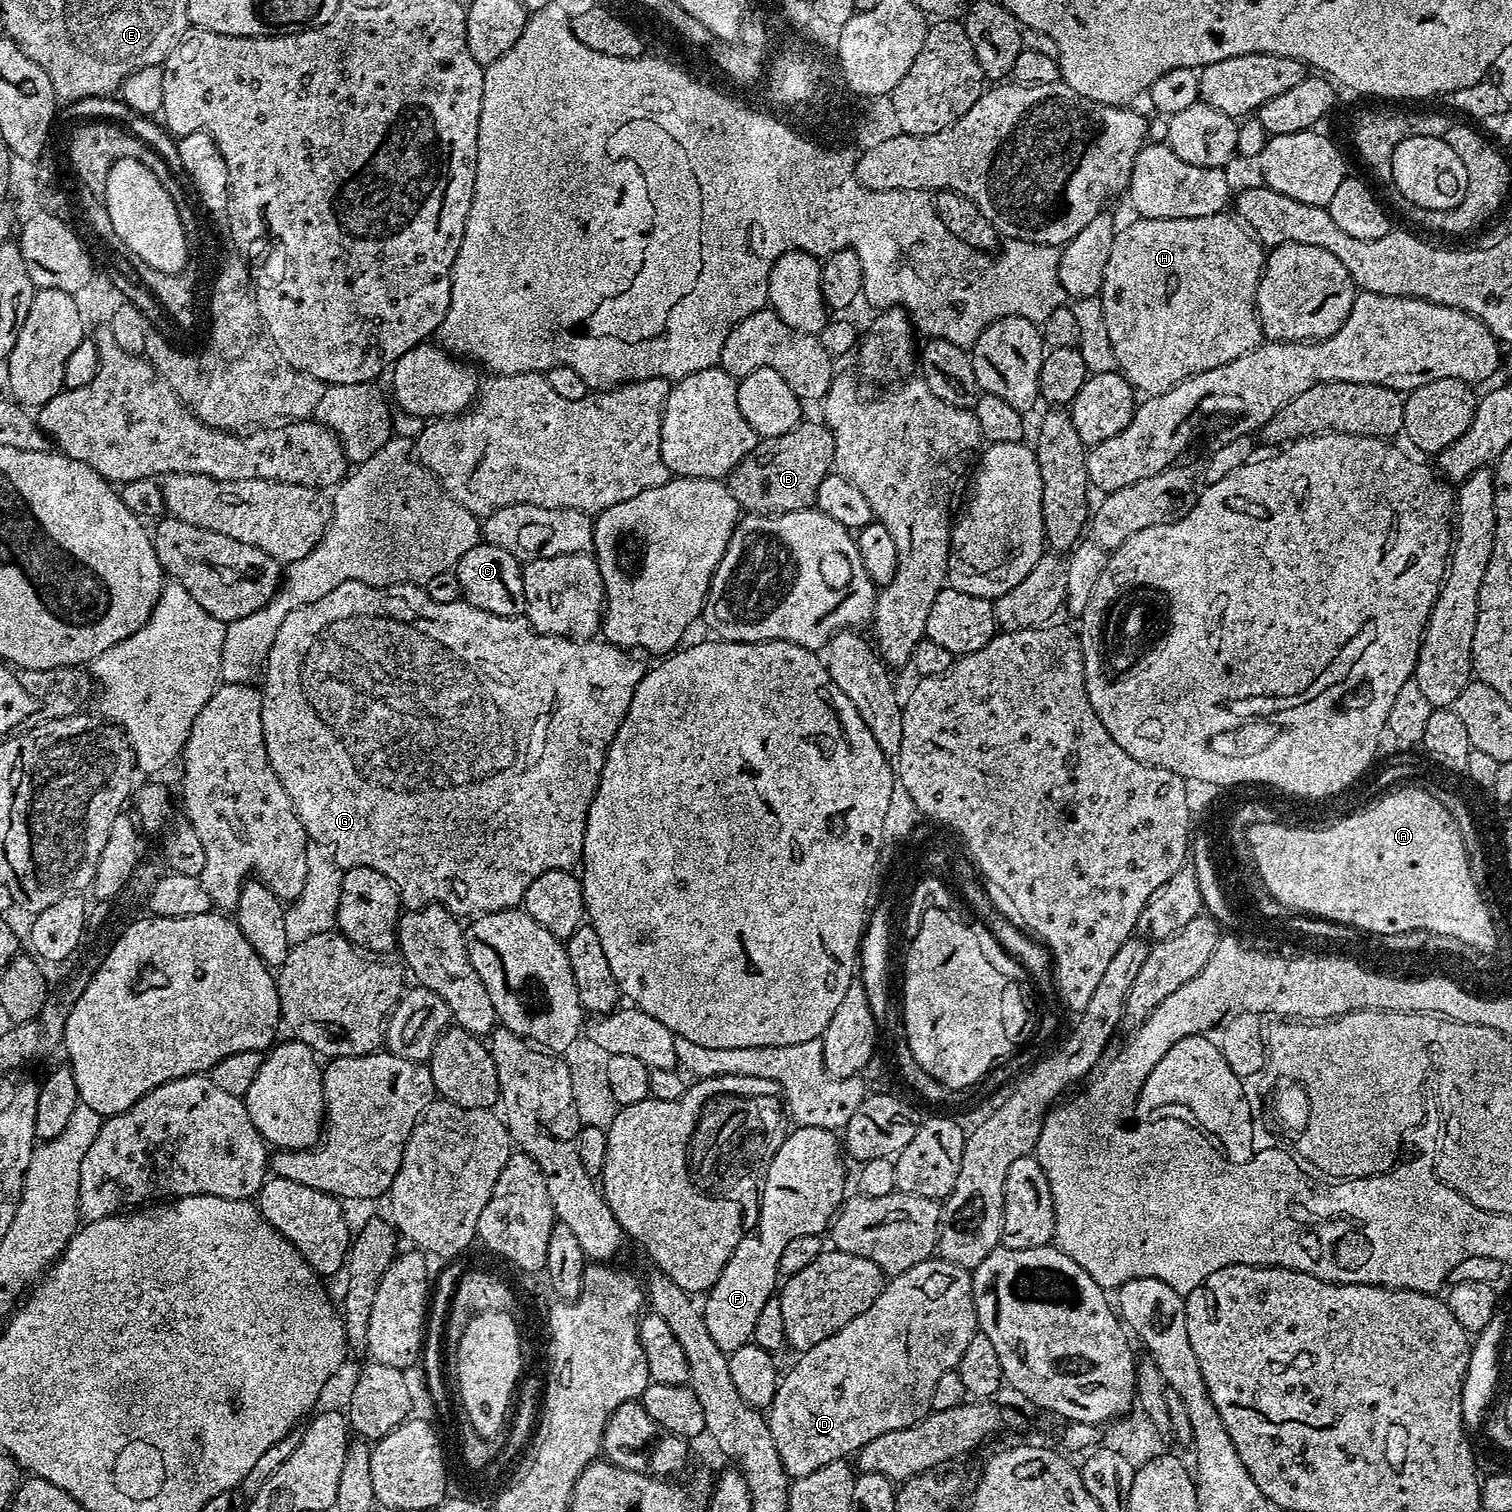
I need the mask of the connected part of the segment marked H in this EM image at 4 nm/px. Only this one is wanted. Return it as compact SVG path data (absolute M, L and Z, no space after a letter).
M1219 214L1210 217L1170 218L1169 220L1145 220L1136 218L1133 224L1128 224L1125 228L1123 225L1123 227L1117 231L1116 237L1114 238L1114 246L1110 246L1110 262L1106 262L1106 274L1104 275L1104 281L1098 293L1098 299L1104 311L1104 317L1106 318L1106 330L1110 333L1110 342L1114 345L1114 358L1116 359L1119 371L1129 380L1129 382L1131 382L1137 393L1157 396L1166 390L1170 390L1174 386L1178 386L1183 380L1189 380L1194 374L1202 374L1206 370L1214 370L1214 366L1226 366L1226 362L1234 362L1234 358L1242 358L1242 354L1254 350L1261 344L1262 333L1260 331L1260 316L1256 312L1256 291L1260 285L1260 276L1264 272L1266 249L1264 245L1244 227L1239 219L1233 218L1231 215L1229 216L1230 217L1228 217L1228 214Z

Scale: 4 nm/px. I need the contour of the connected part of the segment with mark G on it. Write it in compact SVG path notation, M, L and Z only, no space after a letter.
M351 580L350 582L342 582L342 586L334 586L334 590L330 590L330 594L326 594L326 598L318 598L318 602L300 604L298 610L290 610L290 614L286 614L282 626L278 626L278 634L274 634L274 646L270 646L266 667L263 669L263 672L265 671L264 684L262 683L260 697L262 734L266 742L268 757L274 766L274 774L278 774L309 841L324 848L338 867L343 870L350 868L378 870L378 874L387 878L400 893L400 902L405 909L425 908L427 904L443 904L457 918L465 918L464 916L472 918L477 914L521 907L528 883L533 876L541 876L550 870L572 870L575 869L575 864L577 867L581 863L584 855L586 818L590 810L590 802L598 790L598 782L602 774L602 766L606 762L608 747L612 744L614 734L618 734L618 726L622 726L622 718L626 718L626 710L630 710L630 698L634 698L634 690L646 671L646 664L635 660L632 656L635 655L631 651L617 648L615 644L607 643L600 638L567 640L561 636L544 636L533 628L527 615L524 614L500 617L498 614L487 613L486 610L480 610L477 606L468 604L463 598L449 604L434 602L434 598L430 598L430 594L426 594L419 584L388 584L384 588L379 588L373 584Z

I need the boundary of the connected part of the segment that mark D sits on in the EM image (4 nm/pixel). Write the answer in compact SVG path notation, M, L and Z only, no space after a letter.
M933 1258L891 1277L878 1298L874 1298L870 1310L862 1310L842 1330L799 1353L796 1365L779 1377L772 1403L766 1409L766 1419L770 1438L774 1438L778 1458L789 1477L814 1474L830 1462L851 1457L881 1434L914 1426L932 1411L930 1397L938 1378L960 1365L962 1354L977 1331L969 1269Z

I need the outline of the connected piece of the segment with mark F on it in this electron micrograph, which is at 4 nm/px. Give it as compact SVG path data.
M814 1126L793 1127L778 1146L774 1158L766 1165L762 1173L760 1185L760 1209L756 1211L754 1223L745 1231L738 1242L734 1254L730 1254L730 1262L722 1270L718 1282L702 1300L702 1311L706 1330L710 1330L710 1338L718 1342L723 1352L731 1354L738 1346L750 1343L754 1334L754 1322L762 1311L762 1306L773 1299L778 1288L778 1258L786 1246L786 1242L803 1236L820 1236L831 1225L840 1205L846 1199L844 1192L844 1160L842 1144L835 1131L816 1129Z

